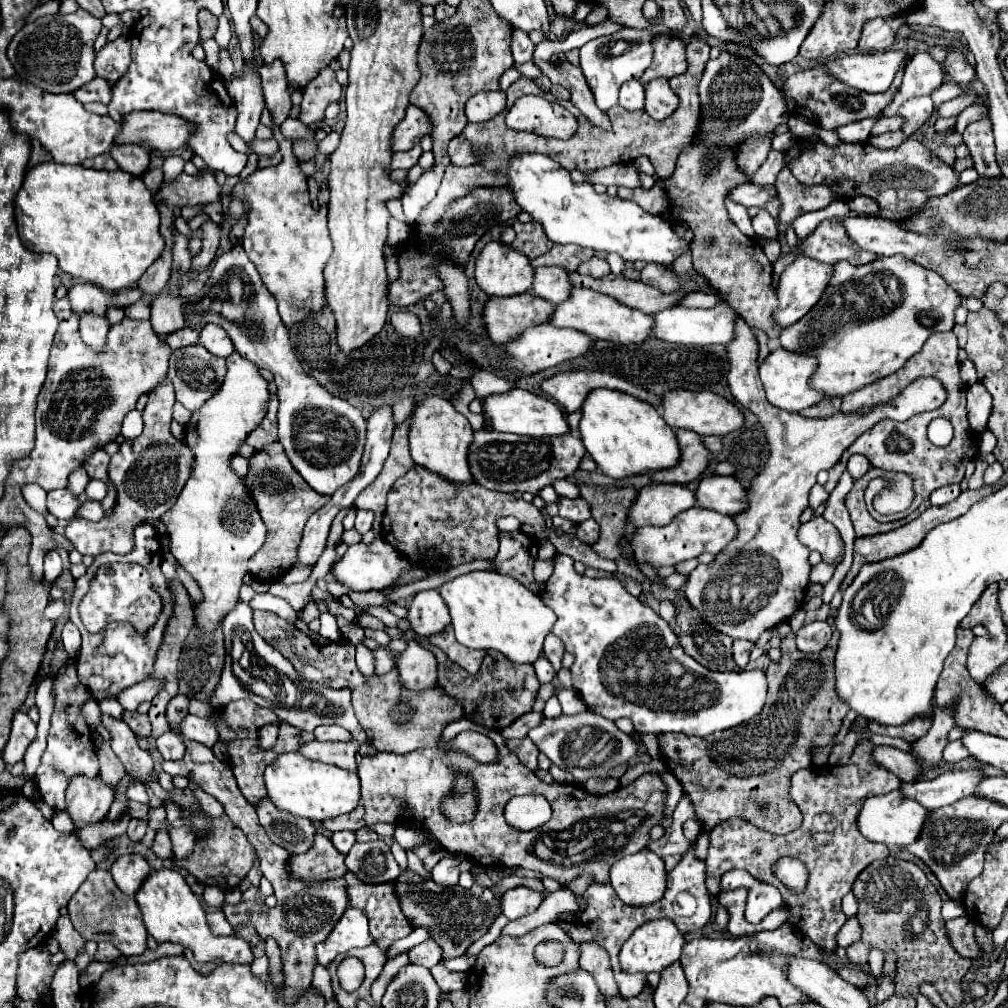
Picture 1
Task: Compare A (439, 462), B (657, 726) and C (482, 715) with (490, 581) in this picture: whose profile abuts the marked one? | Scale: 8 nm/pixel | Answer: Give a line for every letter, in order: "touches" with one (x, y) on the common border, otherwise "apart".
A: apart
B: touches (552, 610)
C: touches (508, 658)

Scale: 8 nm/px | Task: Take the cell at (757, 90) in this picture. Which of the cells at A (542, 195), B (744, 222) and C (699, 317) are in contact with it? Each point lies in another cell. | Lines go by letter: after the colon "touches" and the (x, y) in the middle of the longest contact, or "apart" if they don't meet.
A: touches (643, 208)
B: touches (734, 222)
C: touches (732, 307)

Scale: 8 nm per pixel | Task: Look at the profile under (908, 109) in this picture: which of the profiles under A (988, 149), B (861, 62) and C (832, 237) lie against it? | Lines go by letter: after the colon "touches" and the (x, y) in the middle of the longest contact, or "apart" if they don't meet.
A: apart
B: apart
C: apart

